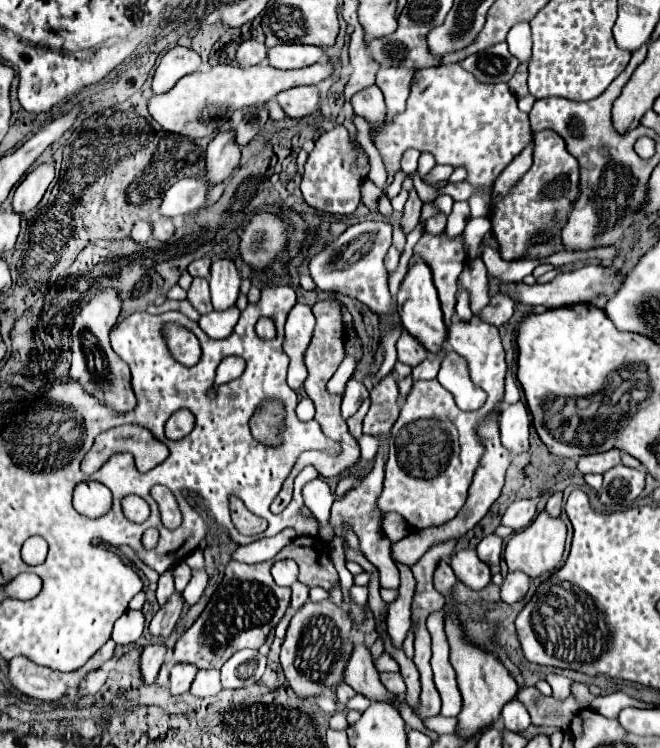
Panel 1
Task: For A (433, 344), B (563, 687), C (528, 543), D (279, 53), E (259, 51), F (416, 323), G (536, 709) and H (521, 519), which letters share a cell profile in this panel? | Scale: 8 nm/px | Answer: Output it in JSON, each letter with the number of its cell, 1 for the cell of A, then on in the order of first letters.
{"A":1,"B":2,"C":3,"D":4,"E":5,"F":1,"G":6,"H":7}

